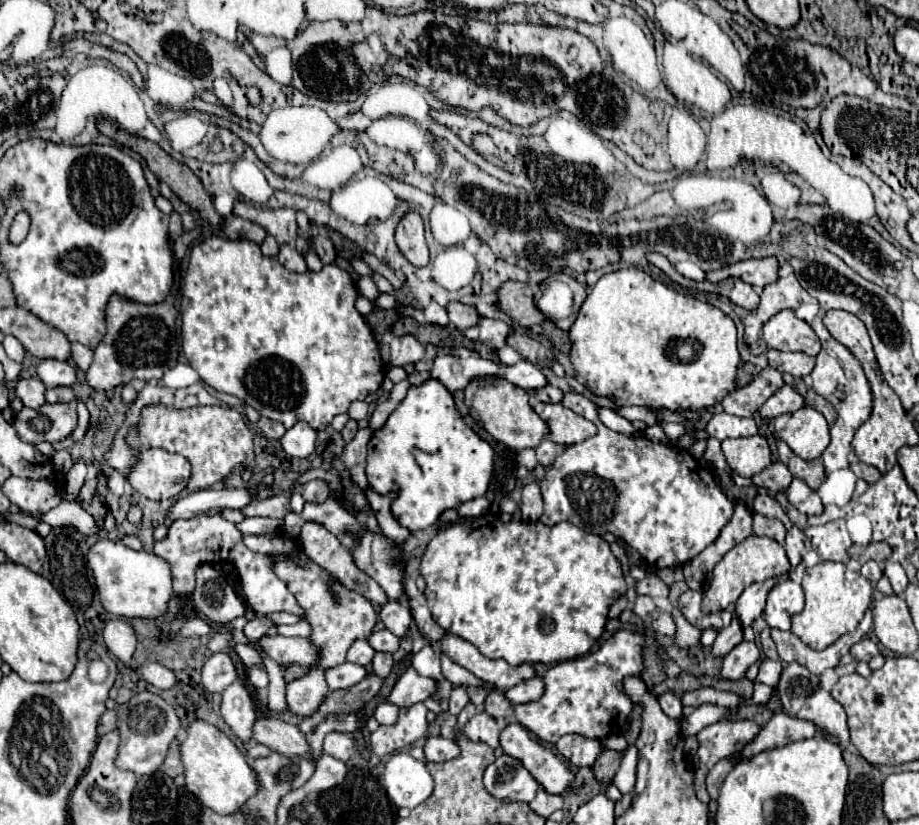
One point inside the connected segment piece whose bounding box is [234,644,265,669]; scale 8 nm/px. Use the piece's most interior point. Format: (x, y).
(241, 650)

